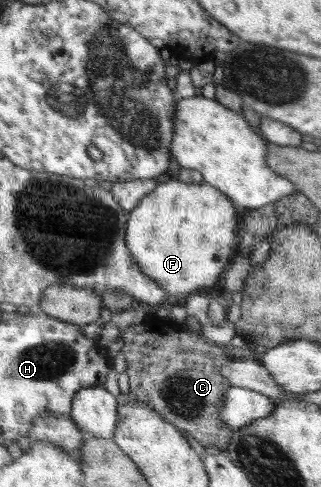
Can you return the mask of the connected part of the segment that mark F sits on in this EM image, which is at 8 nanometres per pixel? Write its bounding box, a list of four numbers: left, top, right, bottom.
[127,179,240,296]

